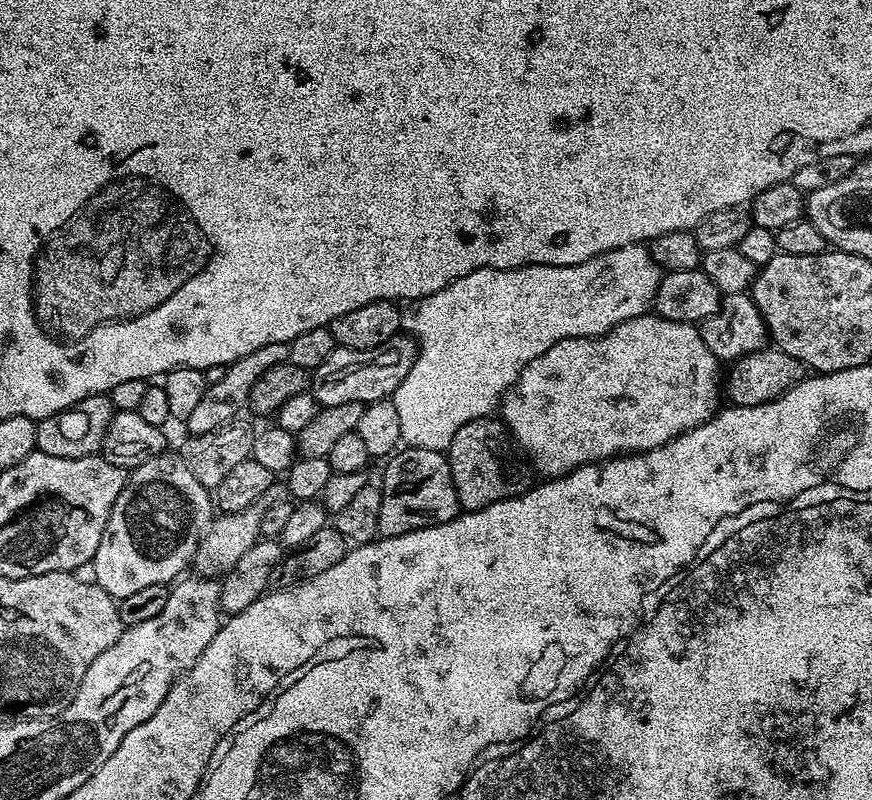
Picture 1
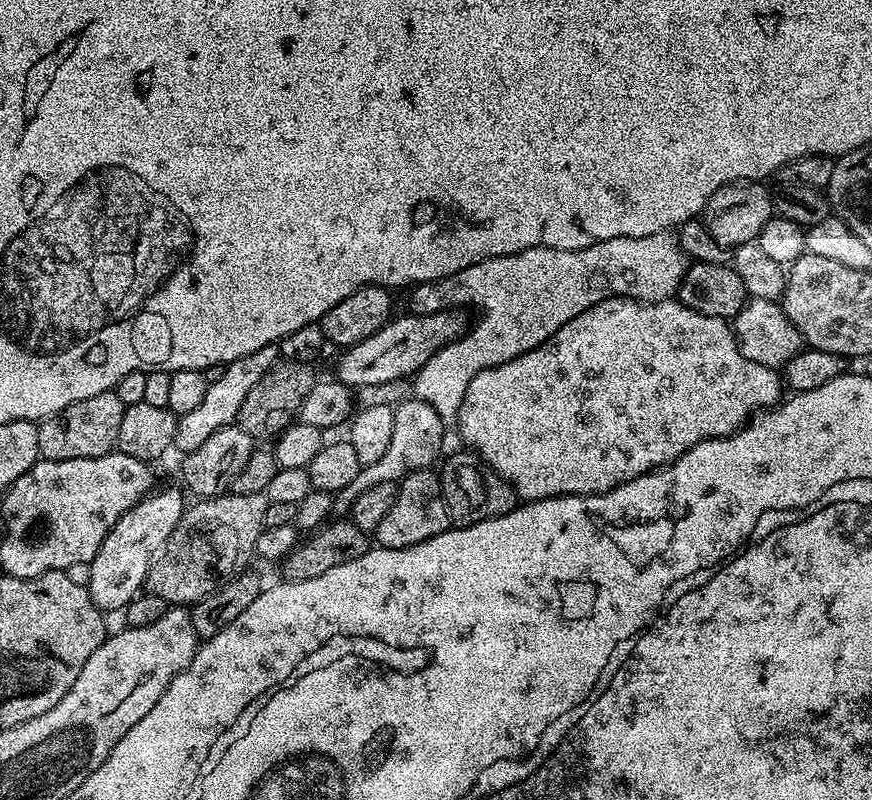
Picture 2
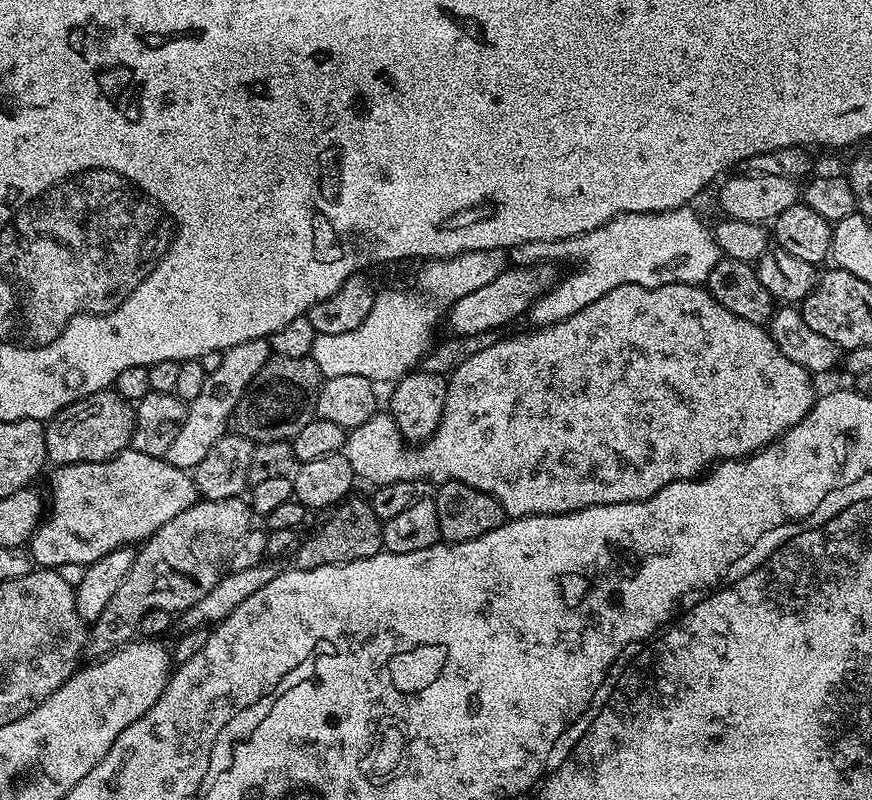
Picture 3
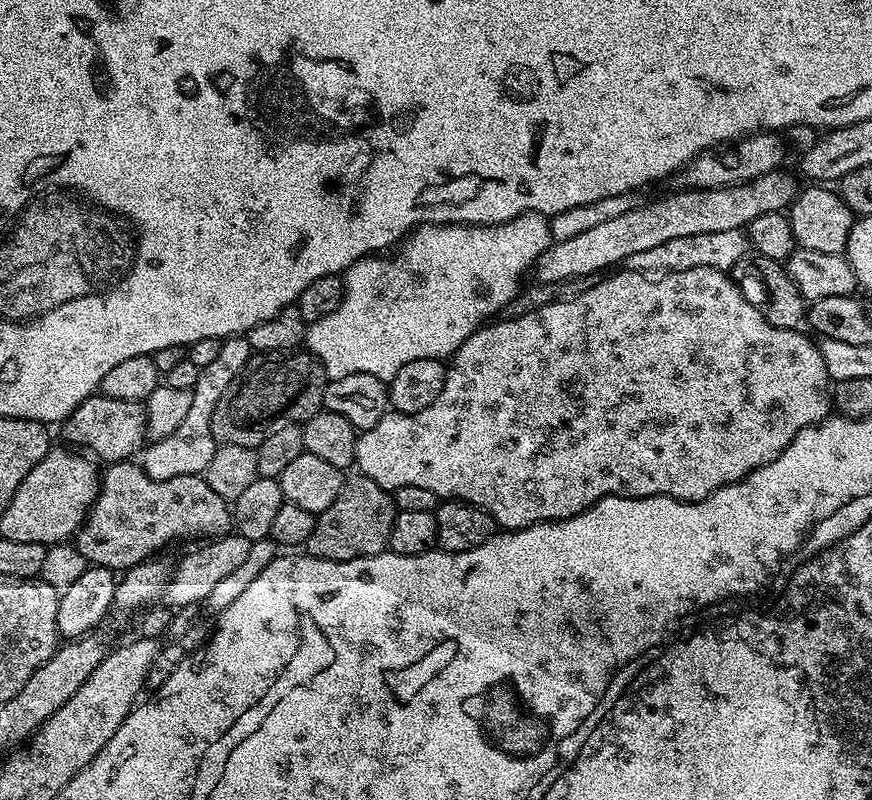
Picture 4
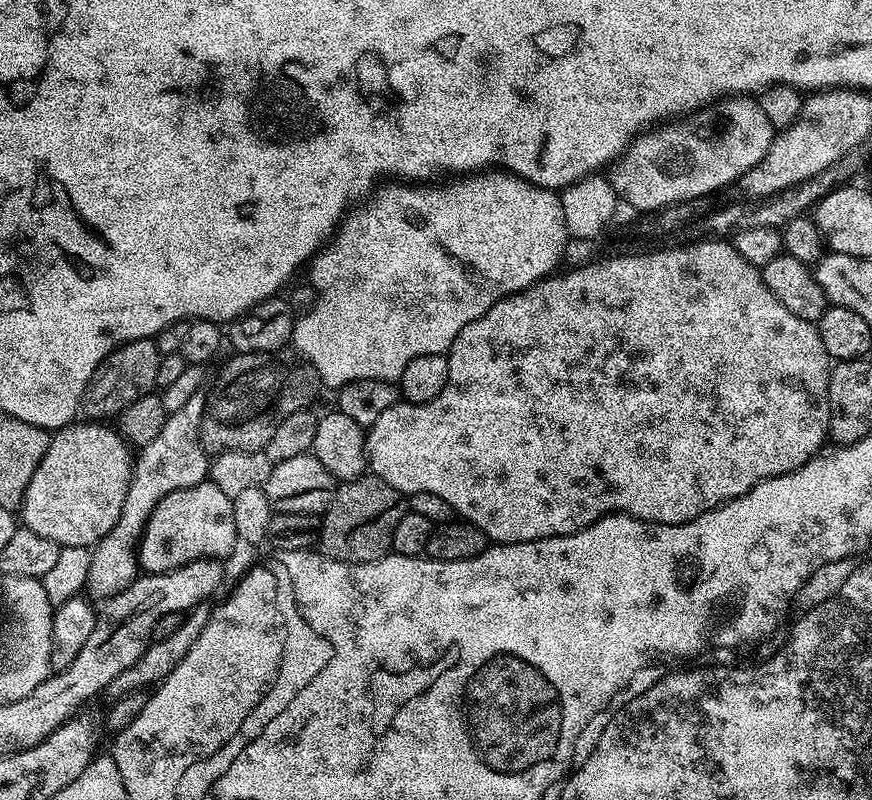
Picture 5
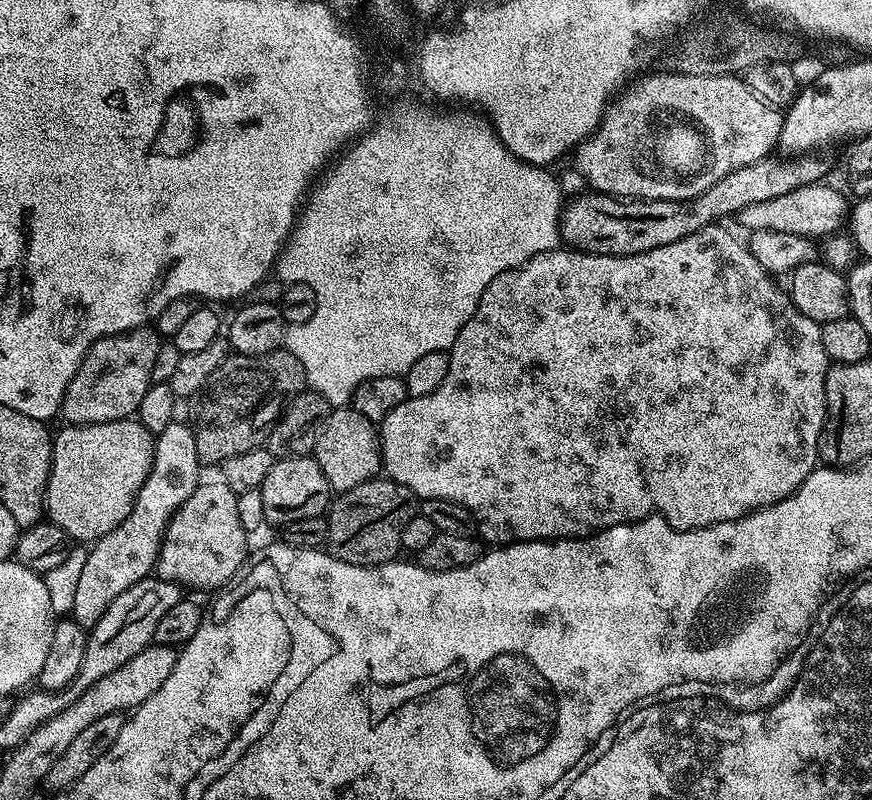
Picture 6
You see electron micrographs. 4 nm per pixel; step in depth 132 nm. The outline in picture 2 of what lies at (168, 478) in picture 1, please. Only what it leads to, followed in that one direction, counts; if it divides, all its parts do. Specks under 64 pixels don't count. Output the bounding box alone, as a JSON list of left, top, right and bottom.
[90,488,186,614]

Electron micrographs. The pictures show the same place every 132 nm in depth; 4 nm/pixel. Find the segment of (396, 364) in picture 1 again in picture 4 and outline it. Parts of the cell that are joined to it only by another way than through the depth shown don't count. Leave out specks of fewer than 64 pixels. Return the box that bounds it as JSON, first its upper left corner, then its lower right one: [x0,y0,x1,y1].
[534,170,798,283]

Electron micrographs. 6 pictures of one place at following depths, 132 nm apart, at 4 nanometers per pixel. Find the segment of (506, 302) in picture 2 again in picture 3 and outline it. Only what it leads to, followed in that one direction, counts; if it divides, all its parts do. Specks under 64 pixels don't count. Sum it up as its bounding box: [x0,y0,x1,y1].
[510,206,722,326]

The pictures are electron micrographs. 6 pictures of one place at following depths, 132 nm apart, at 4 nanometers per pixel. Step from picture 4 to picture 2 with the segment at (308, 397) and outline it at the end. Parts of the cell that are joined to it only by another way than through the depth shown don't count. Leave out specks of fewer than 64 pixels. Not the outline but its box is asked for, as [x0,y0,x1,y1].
[238,358,316,441]

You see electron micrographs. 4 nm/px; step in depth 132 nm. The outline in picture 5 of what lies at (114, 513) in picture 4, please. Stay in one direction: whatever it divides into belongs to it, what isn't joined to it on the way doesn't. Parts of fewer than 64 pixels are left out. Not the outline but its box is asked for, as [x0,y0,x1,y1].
[138,482,238,573]

